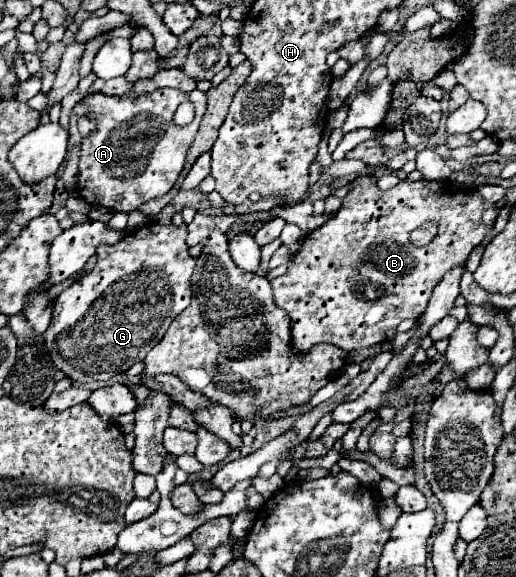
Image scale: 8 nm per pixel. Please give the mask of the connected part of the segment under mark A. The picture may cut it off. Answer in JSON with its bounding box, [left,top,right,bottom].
[77,88,207,212]

